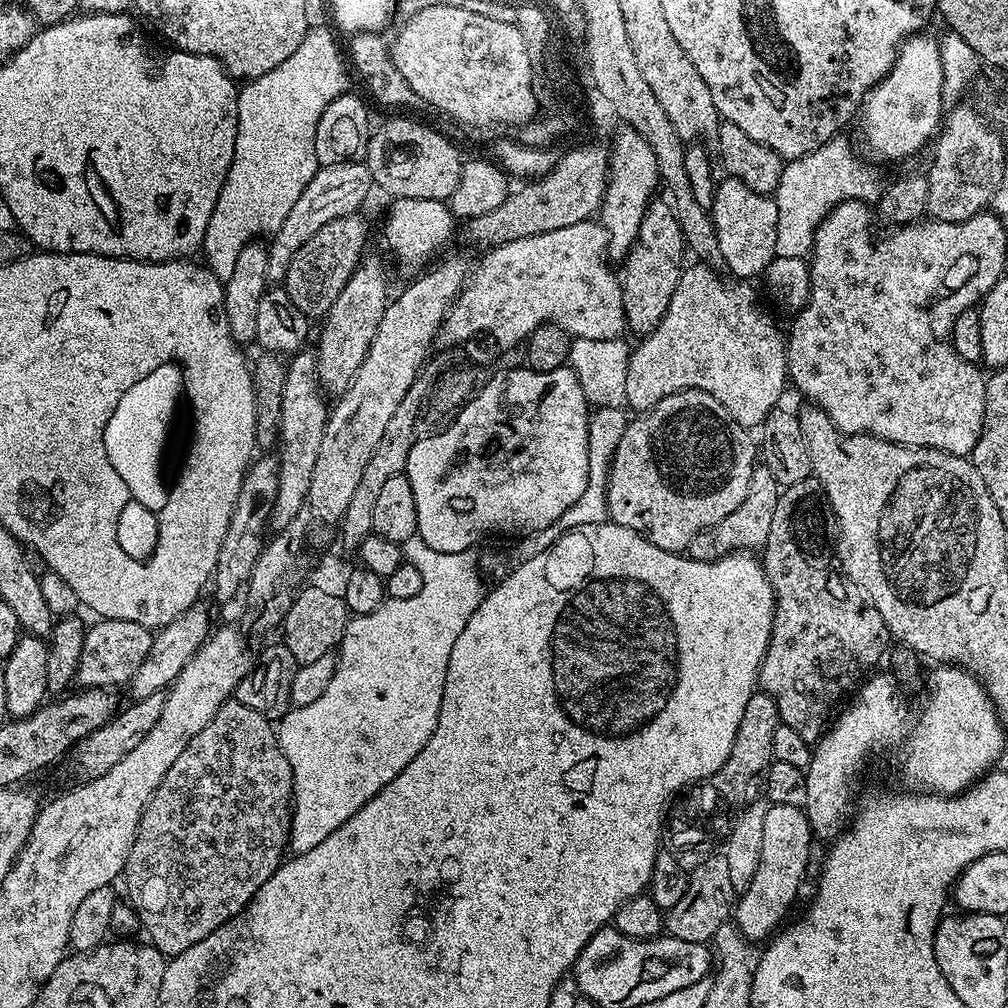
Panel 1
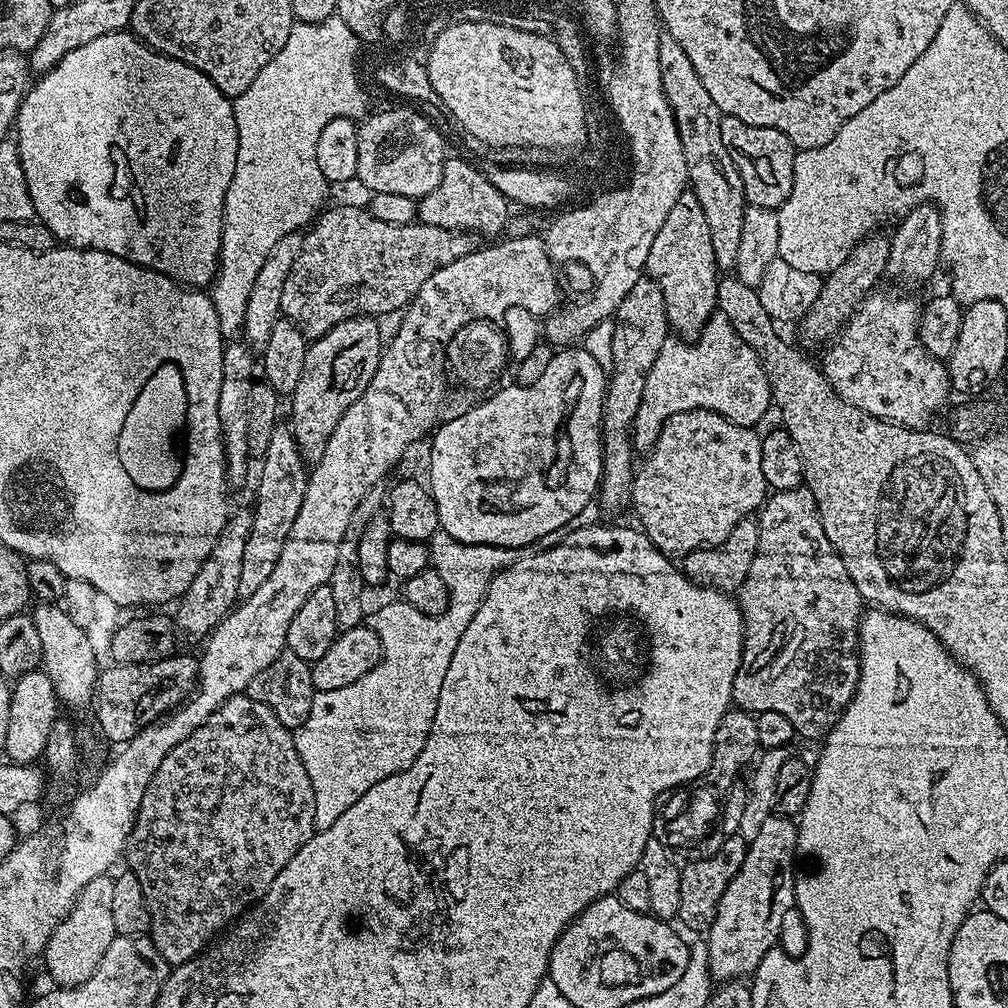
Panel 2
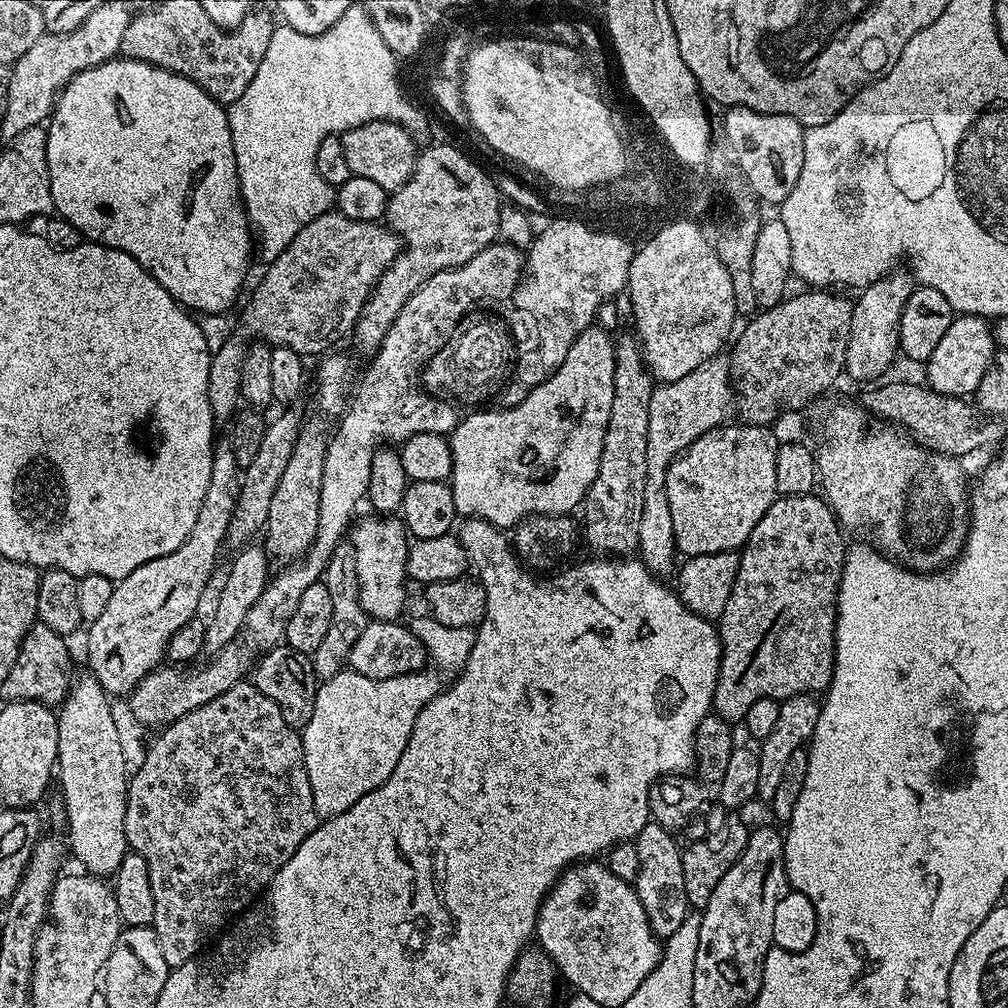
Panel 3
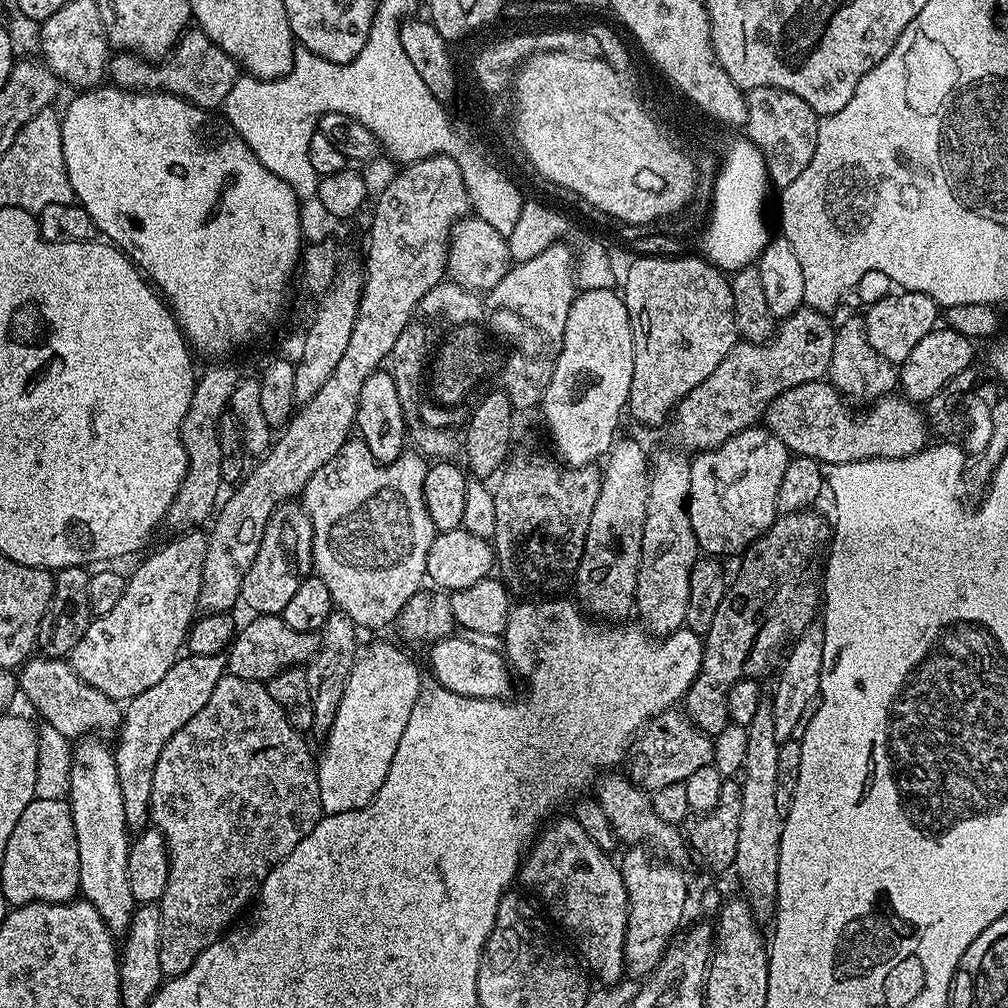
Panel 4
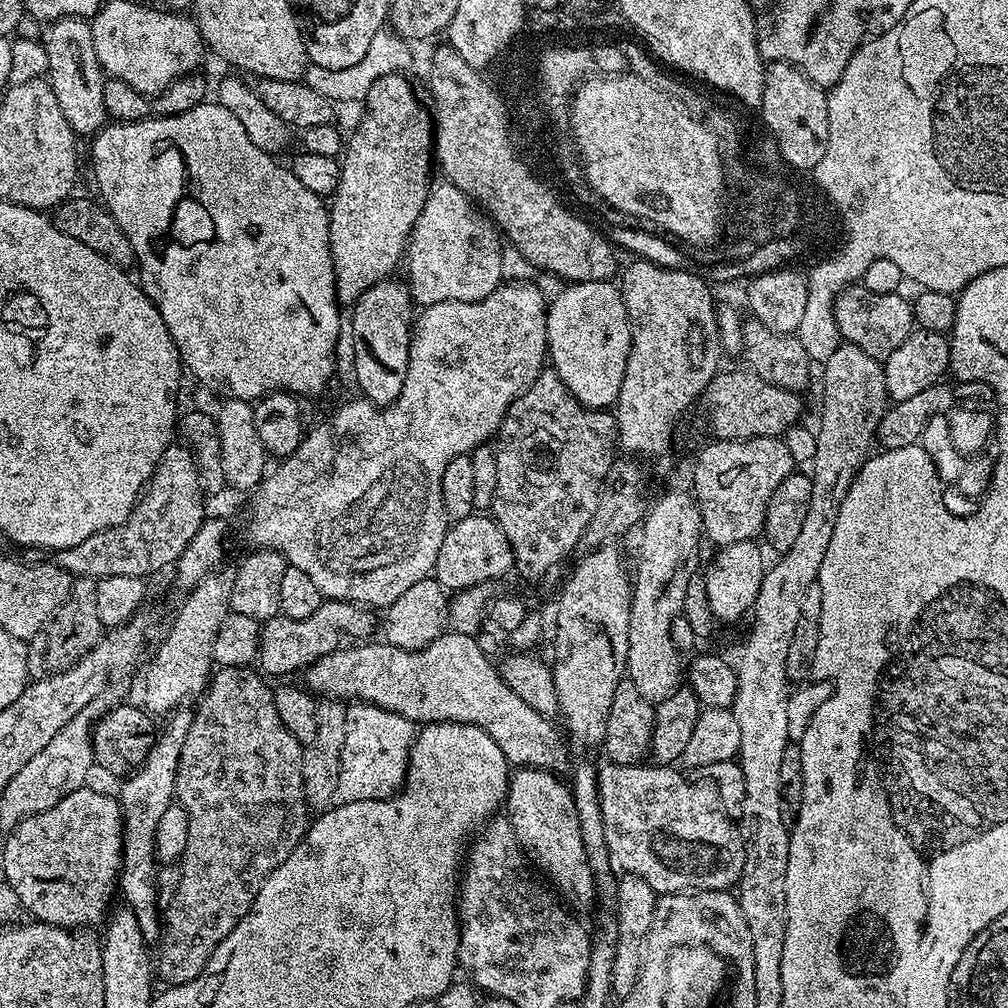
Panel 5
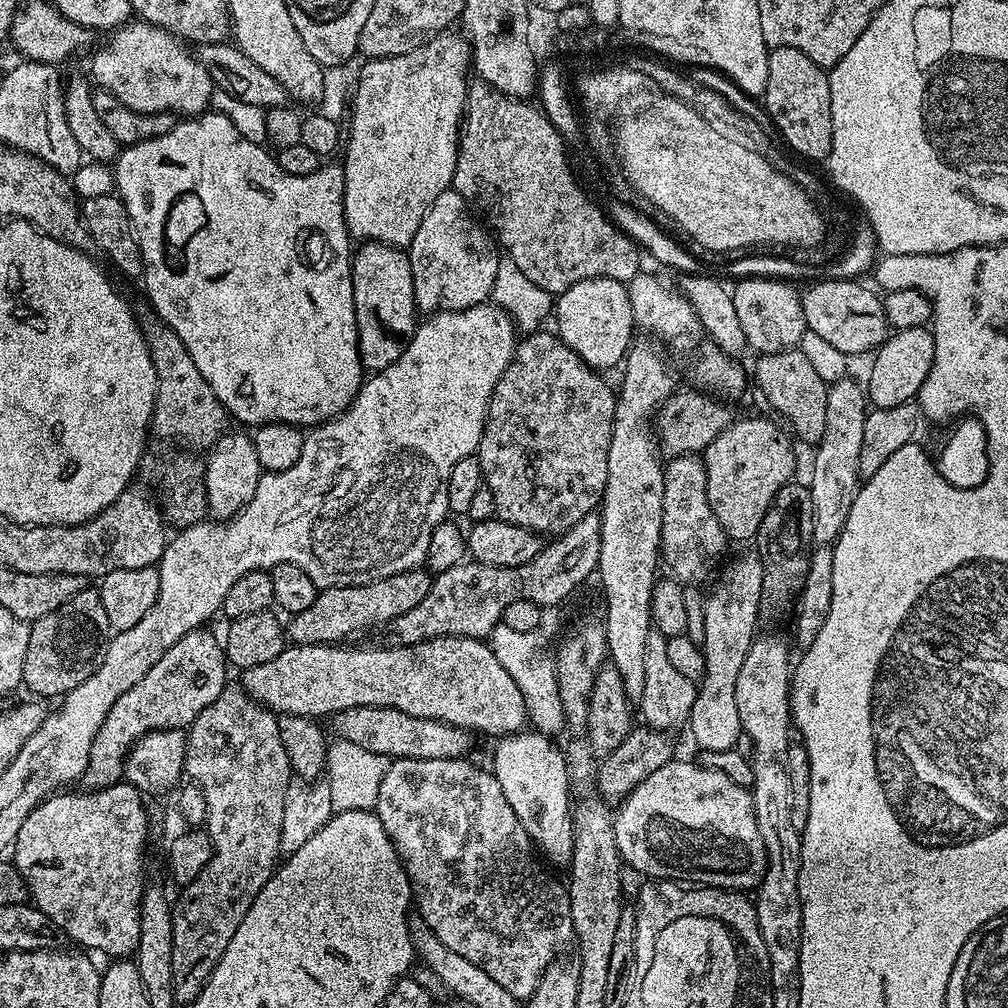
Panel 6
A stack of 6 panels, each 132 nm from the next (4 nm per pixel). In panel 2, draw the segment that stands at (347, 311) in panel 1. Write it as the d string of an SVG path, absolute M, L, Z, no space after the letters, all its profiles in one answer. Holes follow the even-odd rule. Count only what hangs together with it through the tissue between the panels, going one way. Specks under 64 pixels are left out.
M352 316L346 322L338 322L338 326L325 336L309 343L298 390L294 390L290 397L290 431L305 464L316 464L322 454L326 454L334 426L342 422L346 410L350 410L353 402L362 398L366 386L370 386L370 378L374 378L374 370L378 370L382 351L380 324L379 319L371 316Z

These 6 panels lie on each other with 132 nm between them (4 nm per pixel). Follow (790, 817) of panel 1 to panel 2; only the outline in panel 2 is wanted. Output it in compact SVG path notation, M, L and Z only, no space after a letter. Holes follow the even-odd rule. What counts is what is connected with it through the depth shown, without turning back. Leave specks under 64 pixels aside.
M773 814L762 822L758 838L750 841L748 853L738 870L738 874L726 886L726 894L718 902L718 914L709 926L706 939L708 942L708 975L716 982L740 982L751 977L762 958L772 948L777 947L780 931L784 928L784 915L796 903L796 878L794 875L794 857L798 842L798 827L795 819Z

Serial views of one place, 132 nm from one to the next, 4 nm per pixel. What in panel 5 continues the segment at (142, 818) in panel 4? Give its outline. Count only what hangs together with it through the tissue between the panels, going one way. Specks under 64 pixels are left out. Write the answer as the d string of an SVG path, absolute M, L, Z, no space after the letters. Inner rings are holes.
M181 706L167 717L168 725L159 729L156 744L148 757L131 776L123 781L118 791L120 808L124 812L124 841L120 851L119 895L124 895L123 903L131 908L134 918L138 918L138 930L149 946L155 945L162 935L162 909L156 902L158 887L158 861L156 858L156 835L158 821L166 806L174 803L176 794L176 771L180 761L182 742L190 734L193 709Z

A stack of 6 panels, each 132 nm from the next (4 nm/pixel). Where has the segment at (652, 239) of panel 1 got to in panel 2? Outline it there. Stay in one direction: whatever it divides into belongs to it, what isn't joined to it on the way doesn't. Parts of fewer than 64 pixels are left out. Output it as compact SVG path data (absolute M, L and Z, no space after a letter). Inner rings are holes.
M642 278L634 282L634 287L626 298L622 298L622 306L618 306L614 317L614 358L608 379L608 392L604 395L604 419L602 421L602 471L598 481L598 505L601 513L612 516L627 509L632 502L632 478L634 475L634 449L632 447L632 419L638 412L638 402L642 402L642 390L646 387L646 374L650 374L650 366L654 366L654 358L662 346L670 338L670 327L667 320L666 302L663 292L651 278Z

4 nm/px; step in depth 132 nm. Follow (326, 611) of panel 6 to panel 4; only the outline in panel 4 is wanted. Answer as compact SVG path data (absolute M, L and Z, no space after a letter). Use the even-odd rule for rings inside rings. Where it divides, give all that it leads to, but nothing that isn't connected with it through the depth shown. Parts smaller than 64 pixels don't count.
M283 615L251 617L248 625L241 627L226 649L227 675L267 682L282 670L307 665L320 649L320 637L315 632L299 632L286 626Z

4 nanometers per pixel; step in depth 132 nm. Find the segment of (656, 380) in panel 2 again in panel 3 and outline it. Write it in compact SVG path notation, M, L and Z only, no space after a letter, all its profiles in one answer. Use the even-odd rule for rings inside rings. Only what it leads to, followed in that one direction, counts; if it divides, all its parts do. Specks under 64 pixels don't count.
M720 354L698 366L696 370L691 370L684 378L657 383L652 389L650 418L646 430L646 490L642 498L642 522L638 526L638 556L655 576L667 577L667 572L671 573L678 564L674 518L670 514L670 502L666 498L668 467L698 437L723 425L731 417L728 416L731 412L733 415L732 369L729 361Z

